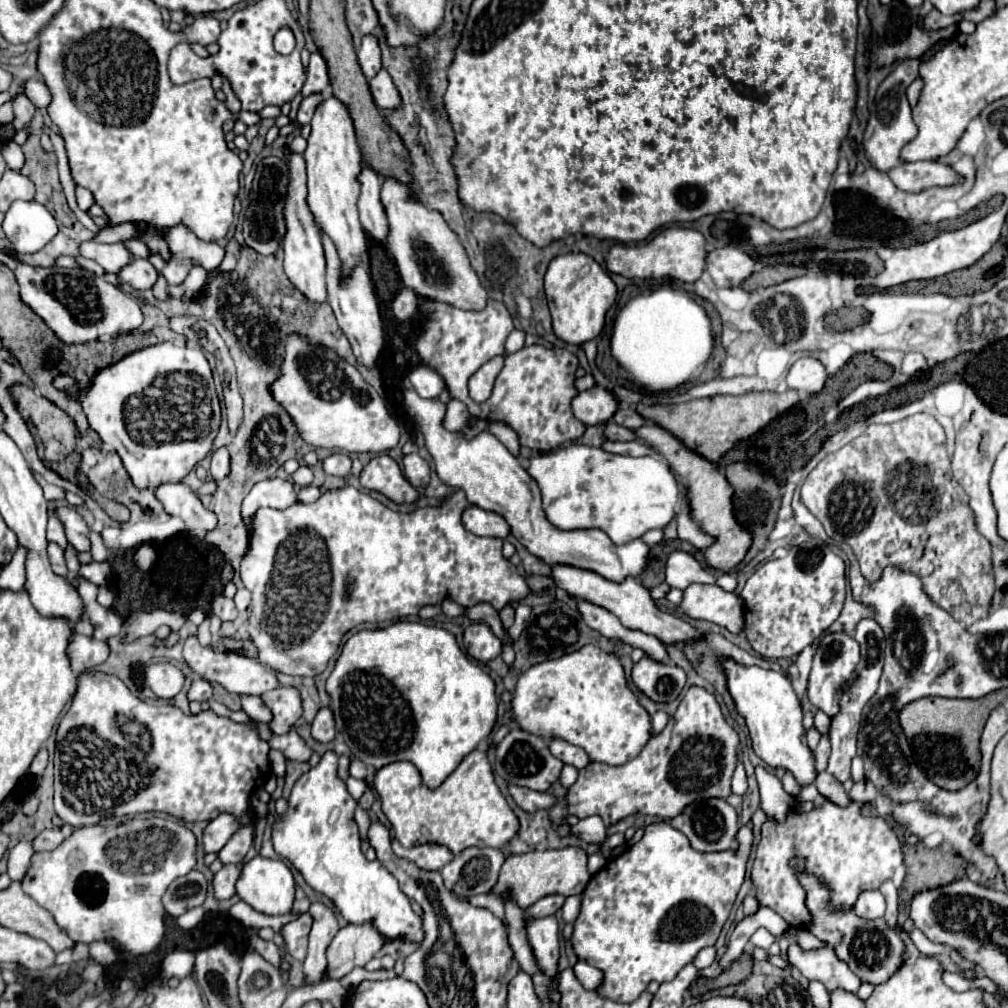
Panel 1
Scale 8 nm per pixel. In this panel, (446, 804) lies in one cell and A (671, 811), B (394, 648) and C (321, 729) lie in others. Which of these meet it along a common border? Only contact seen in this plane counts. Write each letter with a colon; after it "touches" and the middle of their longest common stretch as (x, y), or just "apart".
A: apart
B: touches (420, 772)
C: apart

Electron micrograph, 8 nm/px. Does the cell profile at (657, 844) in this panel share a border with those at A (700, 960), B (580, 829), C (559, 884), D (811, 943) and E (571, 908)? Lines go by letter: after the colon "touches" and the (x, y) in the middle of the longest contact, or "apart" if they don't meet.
A: touches (702, 949)
B: apart
C: touches (586, 885)
D: apart
E: touches (579, 909)

